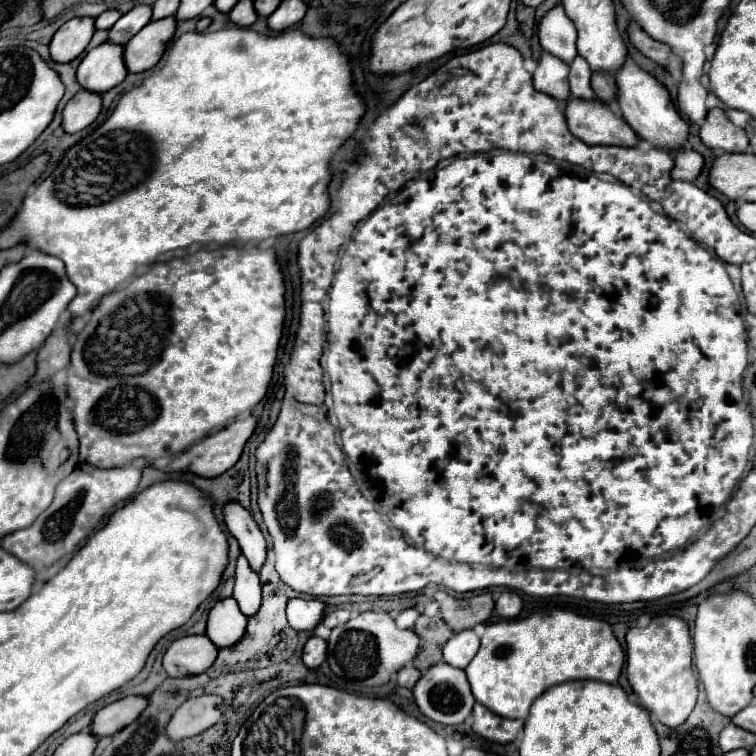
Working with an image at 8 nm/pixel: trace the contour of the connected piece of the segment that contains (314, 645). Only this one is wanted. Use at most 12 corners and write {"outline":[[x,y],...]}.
{"outline":[[312,636],[302,658],[308,668],[318,668],[326,658],[326,640]]}

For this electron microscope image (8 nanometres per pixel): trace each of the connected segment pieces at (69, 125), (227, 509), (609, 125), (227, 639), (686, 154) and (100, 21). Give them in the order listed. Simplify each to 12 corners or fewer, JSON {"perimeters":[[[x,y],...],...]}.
{"perimeters":[[[80,90],[64,108],[64,130],[88,128],[102,110],[102,94]],[[240,504],[224,506],[224,522],[254,572],[266,562],[266,540]],[[570,100],[570,132],[590,146],[640,144],[600,100]],[[234,598],[216,602],[206,636],[218,648],[238,644],[248,618]],[[684,148],[674,158],[674,180],[694,182],[704,166],[702,156]],[[106,10],[96,18],[98,30],[112,28],[120,16],[118,10]]]}

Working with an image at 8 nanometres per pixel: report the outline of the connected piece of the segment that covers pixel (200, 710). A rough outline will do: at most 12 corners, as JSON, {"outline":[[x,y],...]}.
{"outline":[[188,698],[172,716],[172,740],[202,734],[218,724],[224,698]]}

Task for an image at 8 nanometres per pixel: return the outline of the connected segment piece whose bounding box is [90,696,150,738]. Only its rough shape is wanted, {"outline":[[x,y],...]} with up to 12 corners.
{"outline":[[126,696],[104,706],[90,730],[116,734],[148,708],[148,696]]}

